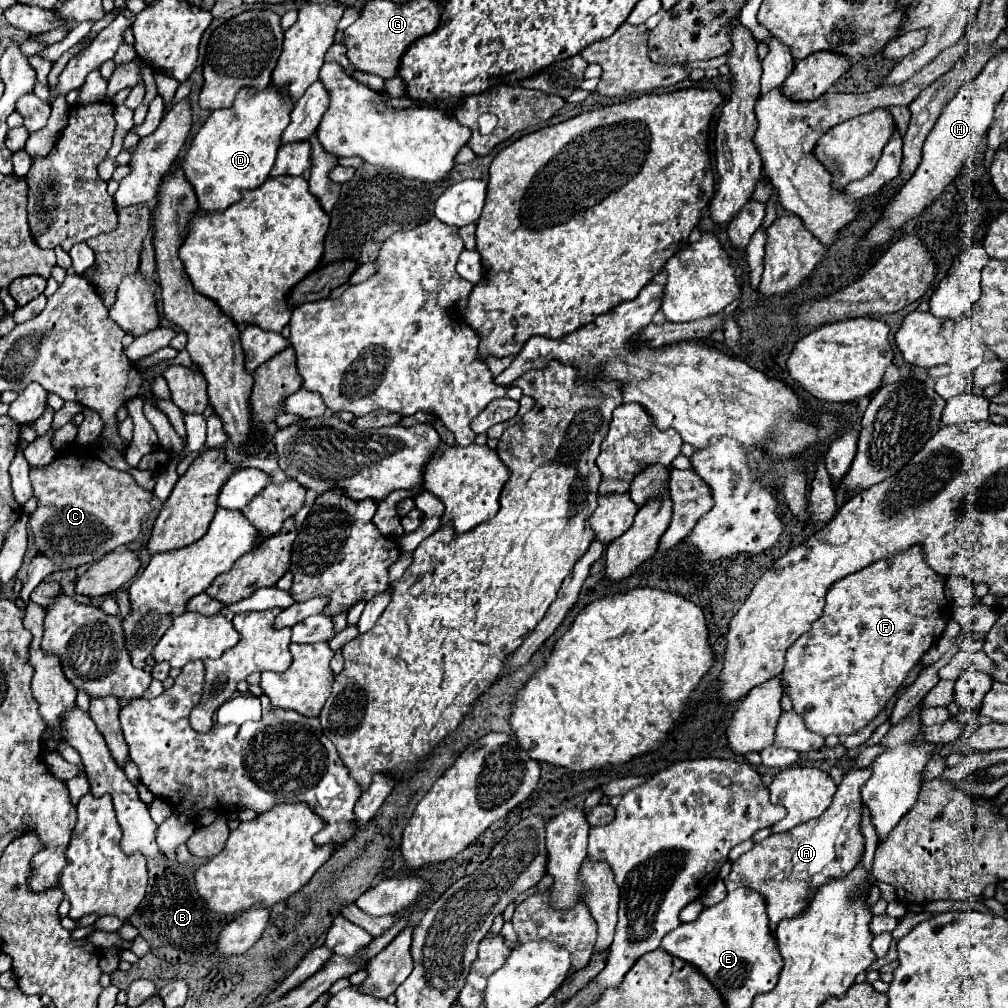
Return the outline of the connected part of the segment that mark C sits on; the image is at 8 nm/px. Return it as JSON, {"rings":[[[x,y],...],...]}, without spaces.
{"rings":[[[91,450],[89,454],[59,454],[55,462],[51,462],[47,468],[33,468],[31,470],[31,484],[33,484],[33,494],[39,500],[37,510],[29,516],[29,530],[35,538],[35,544],[39,552],[57,564],[61,564],[65,570],[77,568],[93,558],[103,558],[105,554],[113,552],[115,548],[133,542],[139,532],[141,532],[141,520],[147,512],[153,510],[153,492],[141,488],[131,474],[115,470],[107,466],[105,462],[97,460]]]}

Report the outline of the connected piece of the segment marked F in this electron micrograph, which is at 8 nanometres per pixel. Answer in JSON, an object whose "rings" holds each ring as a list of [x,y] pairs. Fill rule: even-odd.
{"rings":[[[909,548],[865,566],[829,588],[823,616],[813,622],[809,632],[793,642],[781,674],[789,684],[793,710],[805,718],[809,730],[823,736],[851,734],[869,724],[885,708],[909,670],[939,640],[951,618],[943,586],[945,578],[925,564],[921,548]]]}

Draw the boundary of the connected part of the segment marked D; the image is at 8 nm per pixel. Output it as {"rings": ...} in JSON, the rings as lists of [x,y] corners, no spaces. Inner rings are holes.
{"rings":[[[269,86],[257,94],[249,94],[249,88],[243,88],[233,108],[211,112],[207,122],[193,136],[181,162],[181,170],[193,186],[201,210],[225,210],[241,200],[243,190],[255,190],[267,180],[291,110],[293,102]]]}

